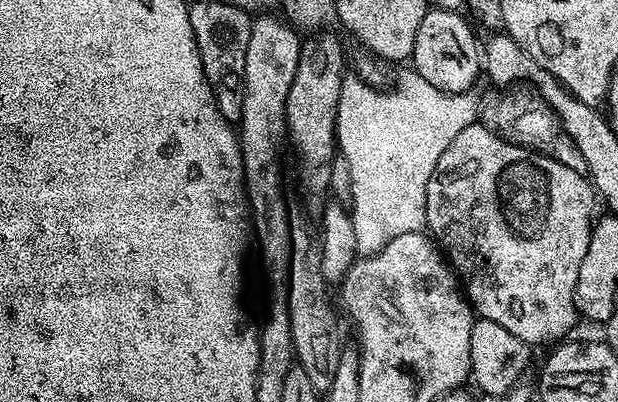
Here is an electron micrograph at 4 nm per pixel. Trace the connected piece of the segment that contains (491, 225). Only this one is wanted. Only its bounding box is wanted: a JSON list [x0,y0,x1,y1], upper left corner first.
[426,122,598,346]

